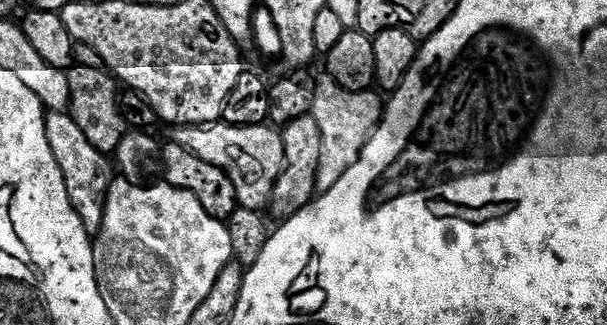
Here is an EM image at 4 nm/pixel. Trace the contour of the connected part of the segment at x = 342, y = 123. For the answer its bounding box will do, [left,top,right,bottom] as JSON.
[312,75,383,190]

